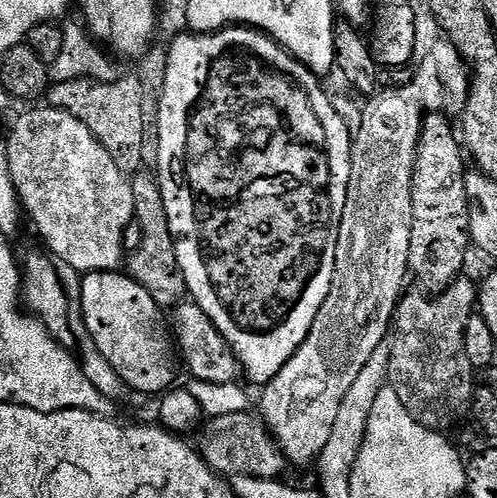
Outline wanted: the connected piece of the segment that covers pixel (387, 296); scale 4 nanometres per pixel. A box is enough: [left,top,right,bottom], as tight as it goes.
[259,40,471,467]

